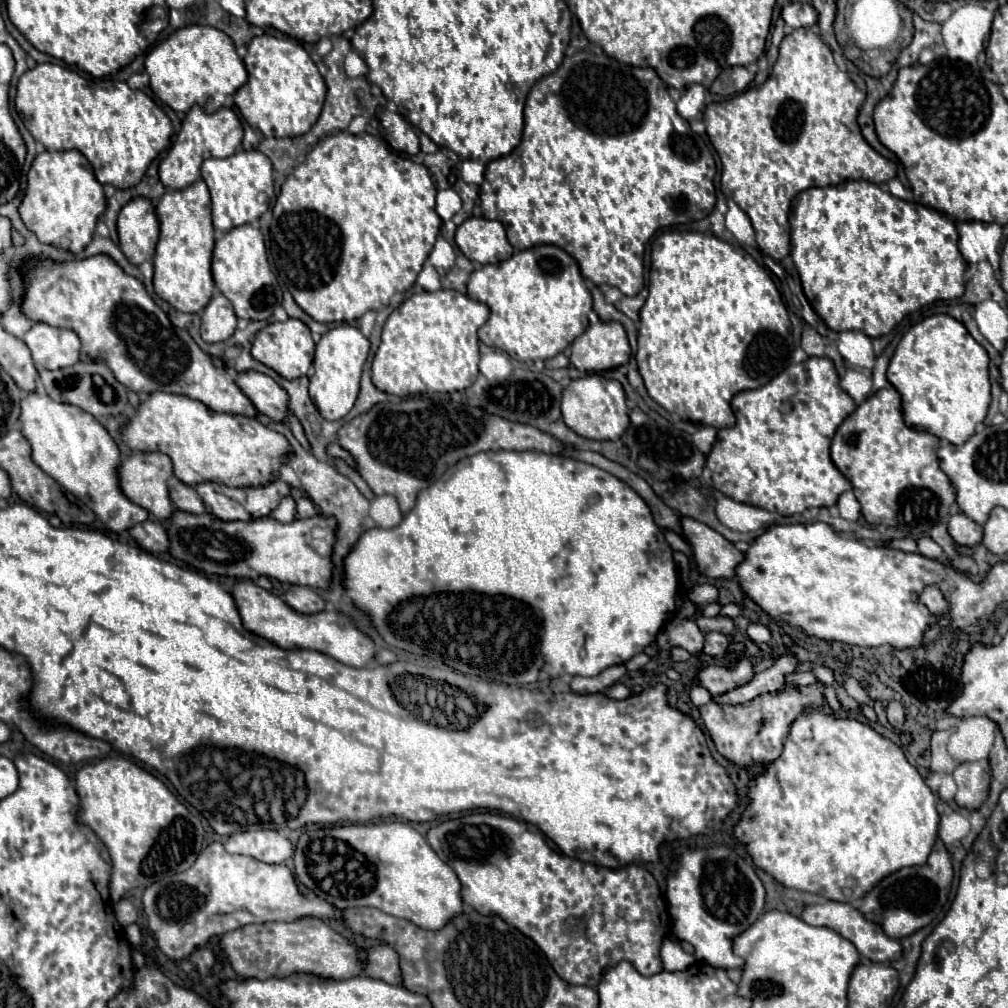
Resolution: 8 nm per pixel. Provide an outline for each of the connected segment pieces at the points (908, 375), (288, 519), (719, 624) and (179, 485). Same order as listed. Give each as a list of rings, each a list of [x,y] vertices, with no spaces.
[[[932,315],[914,325],[898,343],[888,367],[888,381],[902,395],[904,423],[912,429],[926,431],[938,439],[946,439],[952,445],[966,443],[980,421],[984,421],[990,405],[990,381],[988,381],[988,353],[972,339],[966,327],[950,315]]]
[[[284,497],[278,505],[278,509],[272,513],[278,521],[282,523],[292,523],[296,519],[296,505],[294,505],[294,499],[292,497]]]
[[[699,616],[695,619],[695,622],[703,634],[706,634],[710,631],[718,631],[724,633],[725,635],[730,635],[730,633],[732,633],[732,629],[734,629],[734,623],[732,623],[732,619],[728,619],[728,617],[717,616],[713,618],[707,618],[704,616]]]
[[[172,479],[172,481],[170,481],[170,499],[172,499],[174,507],[180,509],[180,511],[196,513],[196,515],[200,515],[200,513],[206,511],[204,503],[202,503],[202,499],[198,497],[198,493],[194,491],[194,487],[184,485],[184,483],[178,481],[178,479]]]

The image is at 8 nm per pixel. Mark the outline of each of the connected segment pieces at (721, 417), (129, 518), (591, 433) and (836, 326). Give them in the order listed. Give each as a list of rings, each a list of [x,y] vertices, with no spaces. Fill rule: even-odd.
[[[666,231],[652,241],[652,267],[650,267],[650,293],[648,299],[640,311],[640,329],[638,329],[638,351],[636,351],[636,361],[638,361],[638,371],[644,379],[644,385],[648,389],[648,395],[662,405],[666,411],[678,413],[684,421],[696,423],[696,425],[710,425],[716,429],[722,427],[732,427],[736,423],[734,413],[730,409],[730,399],[744,391],[744,389],[756,389],[760,385],[766,385],[772,381],[778,373],[782,373],[790,361],[792,361],[792,329],[790,329],[790,317],[786,311],[786,305],[780,297],[780,291],[776,289],[774,281],[770,275],[742,249],[736,249],[734,245],[720,241],[713,234],[704,234],[699,232],[674,233]]]
[[[30,391],[20,407],[22,435],[32,447],[32,461],[66,491],[74,493],[84,505],[88,505],[110,531],[120,533],[148,519],[148,511],[132,503],[120,491],[116,477],[120,451],[96,417],[80,411],[80,407],[54,401],[50,395],[38,391]]]
[[[597,373],[572,379],[570,385],[562,391],[562,417],[564,423],[578,435],[588,439],[608,439],[608,441],[616,441],[618,437],[614,433],[624,433],[624,429],[630,423],[622,385],[616,380],[604,379]]]
[[[844,181],[840,185],[830,185],[830,187],[812,187],[796,195],[792,203],[791,213],[789,214],[790,233],[792,233],[792,260],[802,281],[802,289],[812,305],[812,309],[822,317],[822,321],[836,333],[842,331],[862,331],[868,337],[880,337],[890,333],[906,315],[918,311],[920,307],[938,301],[938,299],[958,299],[964,295],[964,273],[966,273],[966,261],[962,259],[958,251],[958,231],[952,219],[948,219],[944,213],[936,209],[928,209],[920,203],[908,203],[904,199],[898,199],[884,191],[882,187],[868,183],[868,181]]]

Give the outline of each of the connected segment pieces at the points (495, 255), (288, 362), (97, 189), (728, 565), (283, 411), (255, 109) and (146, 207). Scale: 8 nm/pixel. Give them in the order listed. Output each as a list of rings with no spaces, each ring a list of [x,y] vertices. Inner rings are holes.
[[[468,217],[456,229],[456,245],[470,261],[478,261],[482,265],[506,261],[514,253],[502,223],[484,217]]]
[[[288,319],[284,323],[272,323],[266,331],[260,331],[252,343],[252,357],[260,363],[264,363],[266,367],[274,369],[278,375],[282,375],[284,379],[298,379],[304,377],[314,361],[314,341],[310,335],[310,329],[300,321],[300,319]]]
[[[42,151],[30,171],[24,199],[18,207],[24,225],[42,241],[58,249],[80,253],[92,239],[96,219],[104,213],[104,189],[96,181],[92,165],[80,151]]]
[[[682,517],[680,523],[682,523],[682,537],[692,549],[698,571],[710,579],[718,577],[732,579],[734,567],[744,559],[744,555],[708,525],[692,517]]]
[[[246,371],[238,373],[236,383],[260,413],[268,415],[276,423],[286,421],[286,417],[290,415],[288,393],[274,379],[256,371]]]
[[[260,35],[248,43],[244,65],[248,81],[234,93],[234,103],[246,123],[264,137],[298,137],[308,133],[322,111],[326,83],[306,49],[296,39]]]
[[[136,197],[122,207],[118,215],[120,249],[132,265],[152,261],[158,233],[156,211],[148,199]]]

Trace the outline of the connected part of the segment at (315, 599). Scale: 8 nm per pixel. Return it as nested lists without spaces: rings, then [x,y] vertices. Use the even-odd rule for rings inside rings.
[[[292,585],[286,595],[284,595],[284,601],[298,613],[320,613],[324,611],[324,599],[320,597],[318,591],[310,589],[310,587],[304,587],[304,585]]]

